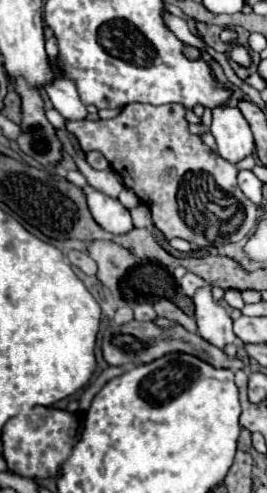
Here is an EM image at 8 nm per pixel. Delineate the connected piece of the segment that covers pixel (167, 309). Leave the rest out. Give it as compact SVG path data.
M163 299L163 301L157 301L155 303L155 311L159 317L167 317L167 319L173 319L177 321L179 325L185 325L185 329L189 329L191 333L197 331L197 323L195 323L195 317L191 315L185 315L179 307L175 307L171 301Z

